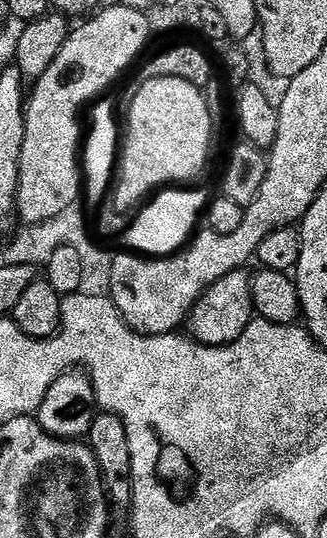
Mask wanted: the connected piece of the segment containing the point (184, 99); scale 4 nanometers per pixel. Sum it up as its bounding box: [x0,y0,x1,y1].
[112,78,213,206]

